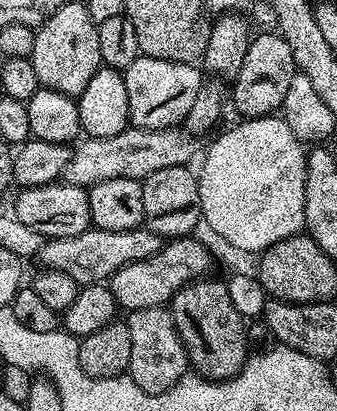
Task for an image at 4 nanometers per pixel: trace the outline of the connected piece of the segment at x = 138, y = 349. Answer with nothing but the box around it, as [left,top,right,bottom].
[124,306,188,394]

